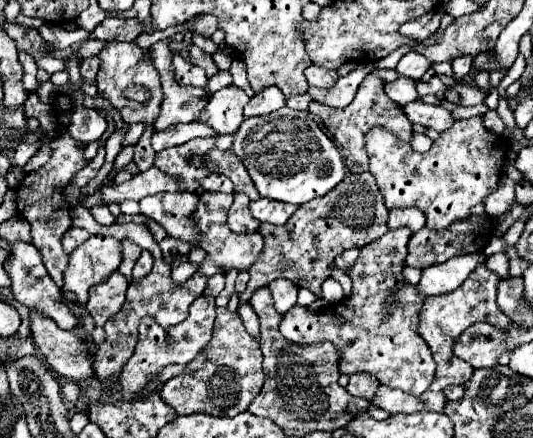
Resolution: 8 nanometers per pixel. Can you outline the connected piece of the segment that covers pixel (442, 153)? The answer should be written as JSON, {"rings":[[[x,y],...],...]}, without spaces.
{"rings":[[[482,117],[456,121],[434,141],[428,153],[416,153],[410,143],[400,141],[392,131],[382,127],[374,127],[366,133],[370,173],[384,195],[386,207],[418,207],[424,211],[426,227],[430,229],[446,229],[450,223],[470,217],[470,209],[498,187],[506,151],[506,137],[490,133]]]}

